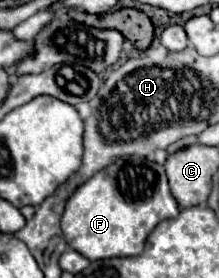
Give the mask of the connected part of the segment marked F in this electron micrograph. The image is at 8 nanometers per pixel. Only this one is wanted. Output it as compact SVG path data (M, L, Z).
M132 155L98 171L68 199L62 215L66 243L90 261L112 257L134 257L144 251L146 237L164 219L176 217L178 203L170 193L164 167Z

